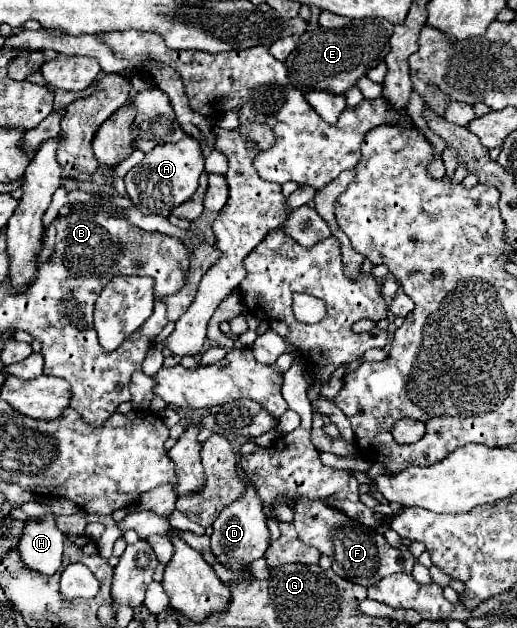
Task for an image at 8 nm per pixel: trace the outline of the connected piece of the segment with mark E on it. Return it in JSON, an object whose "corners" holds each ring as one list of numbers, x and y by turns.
{"corners":[[355,19,343,29,313,27,305,31,293,53,285,59,289,69,289,79,293,87,301,93,309,91,329,91,335,95,345,95,349,89,357,87,357,81,367,75,369,69,377,67,389,53,389,37,393,35,393,23,387,19]]}

